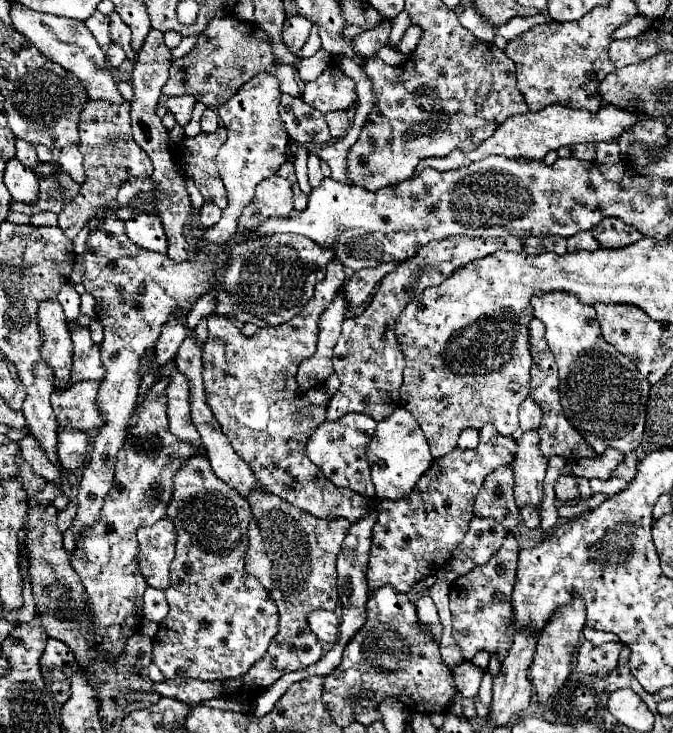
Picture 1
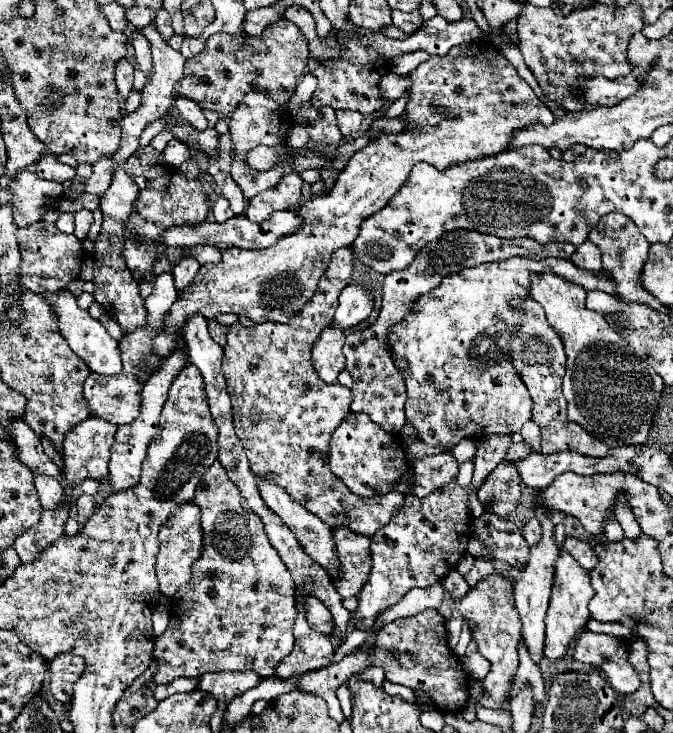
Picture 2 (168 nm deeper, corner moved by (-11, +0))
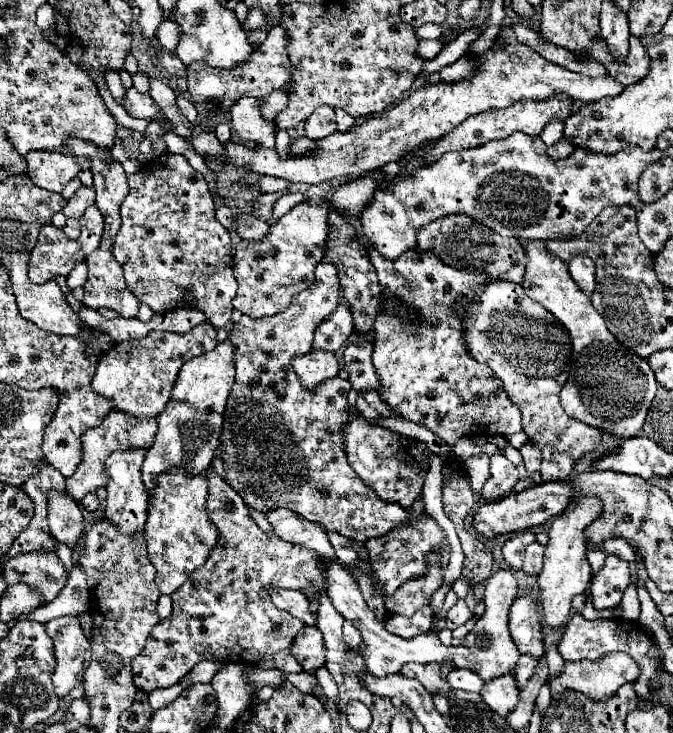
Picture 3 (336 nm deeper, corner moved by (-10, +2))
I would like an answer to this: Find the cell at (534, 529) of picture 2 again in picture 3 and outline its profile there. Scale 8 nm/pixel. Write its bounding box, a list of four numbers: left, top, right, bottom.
[521,543,545,577]

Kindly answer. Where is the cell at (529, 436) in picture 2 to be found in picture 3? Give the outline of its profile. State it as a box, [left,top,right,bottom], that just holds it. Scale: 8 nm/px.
[519,443,541,473]

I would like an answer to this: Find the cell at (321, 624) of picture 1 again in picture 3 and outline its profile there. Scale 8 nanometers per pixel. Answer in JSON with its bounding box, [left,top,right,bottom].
[271,587,317,625]

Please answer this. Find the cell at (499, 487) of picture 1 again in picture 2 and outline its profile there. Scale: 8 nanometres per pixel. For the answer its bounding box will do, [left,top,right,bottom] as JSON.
[476,461,520,517]

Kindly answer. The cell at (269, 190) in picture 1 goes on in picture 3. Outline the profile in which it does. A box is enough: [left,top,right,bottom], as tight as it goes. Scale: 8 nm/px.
[259,177,289,193]

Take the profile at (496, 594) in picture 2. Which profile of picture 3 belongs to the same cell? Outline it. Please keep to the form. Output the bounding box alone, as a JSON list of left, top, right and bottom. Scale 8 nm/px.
[481,675,519,717]

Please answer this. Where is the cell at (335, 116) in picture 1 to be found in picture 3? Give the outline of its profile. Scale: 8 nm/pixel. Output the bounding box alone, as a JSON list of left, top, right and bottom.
[335,109,355,131]

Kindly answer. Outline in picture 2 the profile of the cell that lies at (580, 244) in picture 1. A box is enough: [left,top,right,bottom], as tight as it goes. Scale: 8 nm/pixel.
[570,241,602,271]

